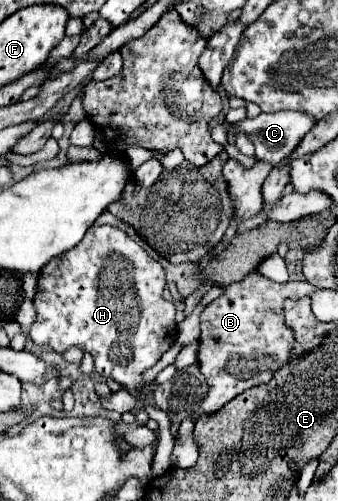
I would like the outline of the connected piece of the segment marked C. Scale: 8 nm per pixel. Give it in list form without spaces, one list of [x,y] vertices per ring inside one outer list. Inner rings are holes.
[[[278,111],[278,113],[260,113],[254,119],[246,117],[244,121],[238,123],[226,123],[226,133],[234,137],[246,133],[250,141],[256,145],[256,159],[276,167],[288,159],[290,151],[294,151],[294,147],[298,145],[298,139],[302,139],[302,135],[306,135],[306,131],[310,131],[312,125],[314,119],[310,119],[310,115],[302,115],[298,111]]]

